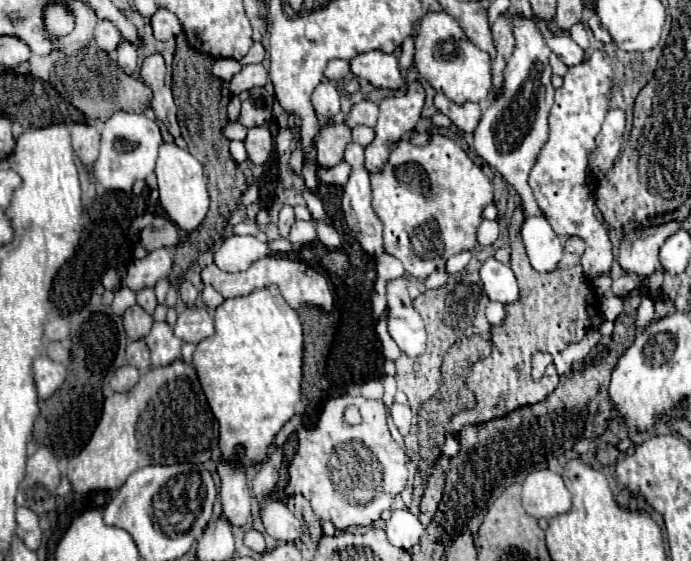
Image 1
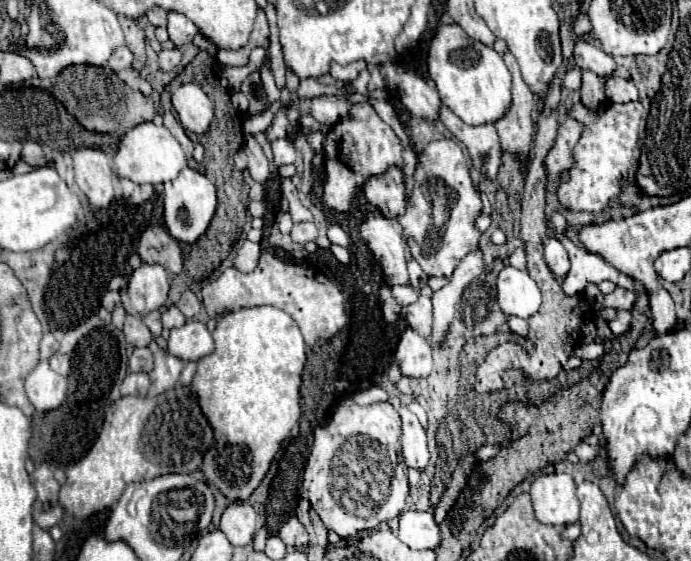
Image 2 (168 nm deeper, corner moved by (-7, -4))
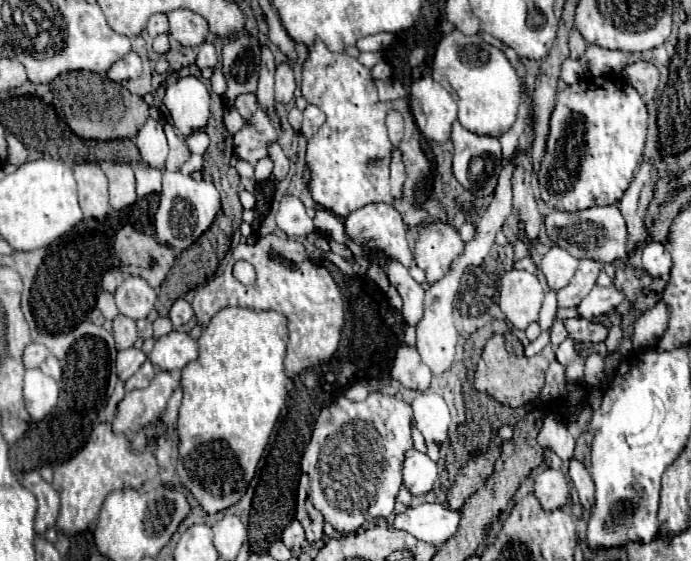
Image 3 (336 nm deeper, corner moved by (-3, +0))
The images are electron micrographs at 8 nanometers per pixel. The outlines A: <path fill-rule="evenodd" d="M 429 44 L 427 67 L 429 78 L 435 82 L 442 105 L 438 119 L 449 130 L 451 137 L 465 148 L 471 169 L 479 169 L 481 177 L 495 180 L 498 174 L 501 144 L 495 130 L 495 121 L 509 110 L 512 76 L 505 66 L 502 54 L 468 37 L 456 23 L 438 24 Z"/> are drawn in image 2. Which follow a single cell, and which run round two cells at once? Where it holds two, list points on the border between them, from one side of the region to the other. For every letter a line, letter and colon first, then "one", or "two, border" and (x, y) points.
A: two, border (442, 104), (444, 103), (469, 124), (476, 125), (486, 121), (494, 123)

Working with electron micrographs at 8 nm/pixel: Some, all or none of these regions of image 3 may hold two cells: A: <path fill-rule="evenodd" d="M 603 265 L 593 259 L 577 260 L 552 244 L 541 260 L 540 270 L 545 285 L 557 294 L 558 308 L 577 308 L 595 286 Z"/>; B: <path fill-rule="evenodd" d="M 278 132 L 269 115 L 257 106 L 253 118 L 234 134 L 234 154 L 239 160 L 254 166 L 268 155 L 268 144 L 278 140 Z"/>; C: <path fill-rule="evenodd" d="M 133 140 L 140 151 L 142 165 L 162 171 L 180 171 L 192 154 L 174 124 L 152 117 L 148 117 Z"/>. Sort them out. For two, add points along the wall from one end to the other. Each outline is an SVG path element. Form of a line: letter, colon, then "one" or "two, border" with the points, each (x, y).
A: two, border (579, 260), (572, 279), (556, 293)
B: one
C: two, border (165, 122), (163, 129), (167, 139), (168, 151), (164, 161), (164, 169)

